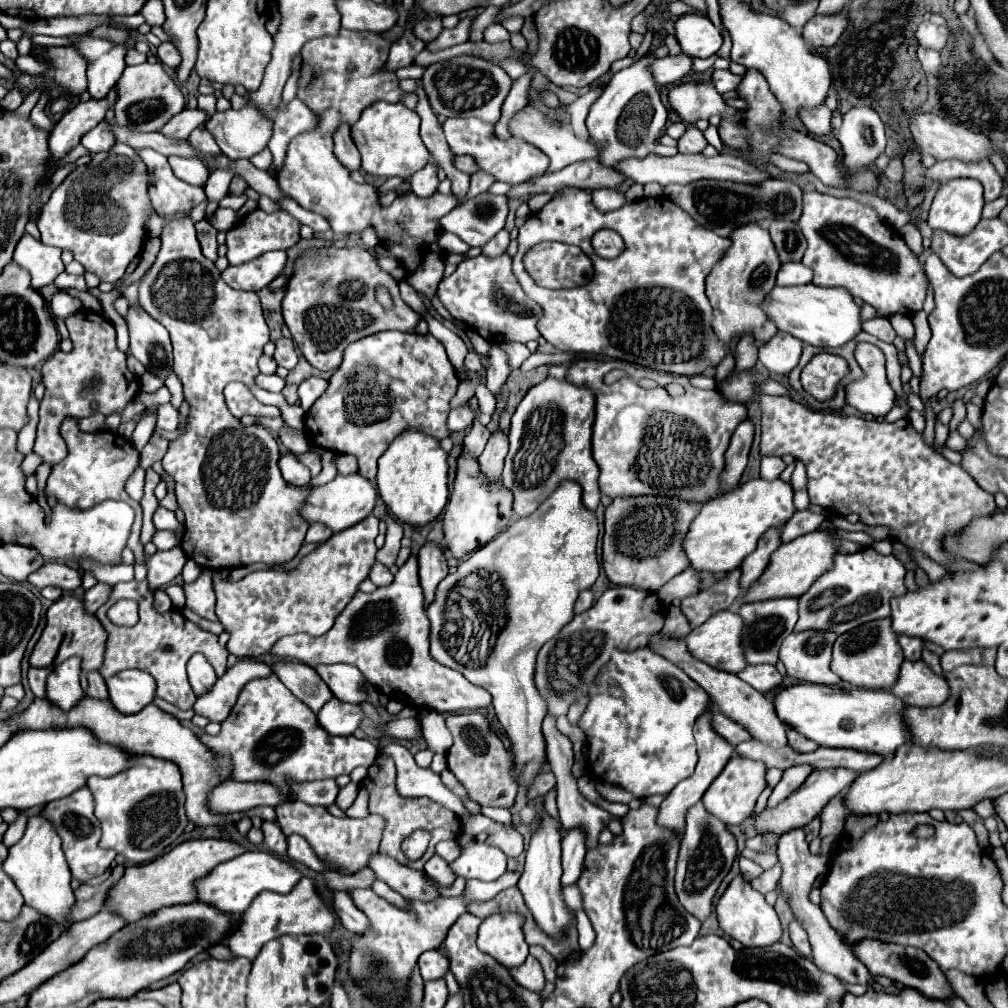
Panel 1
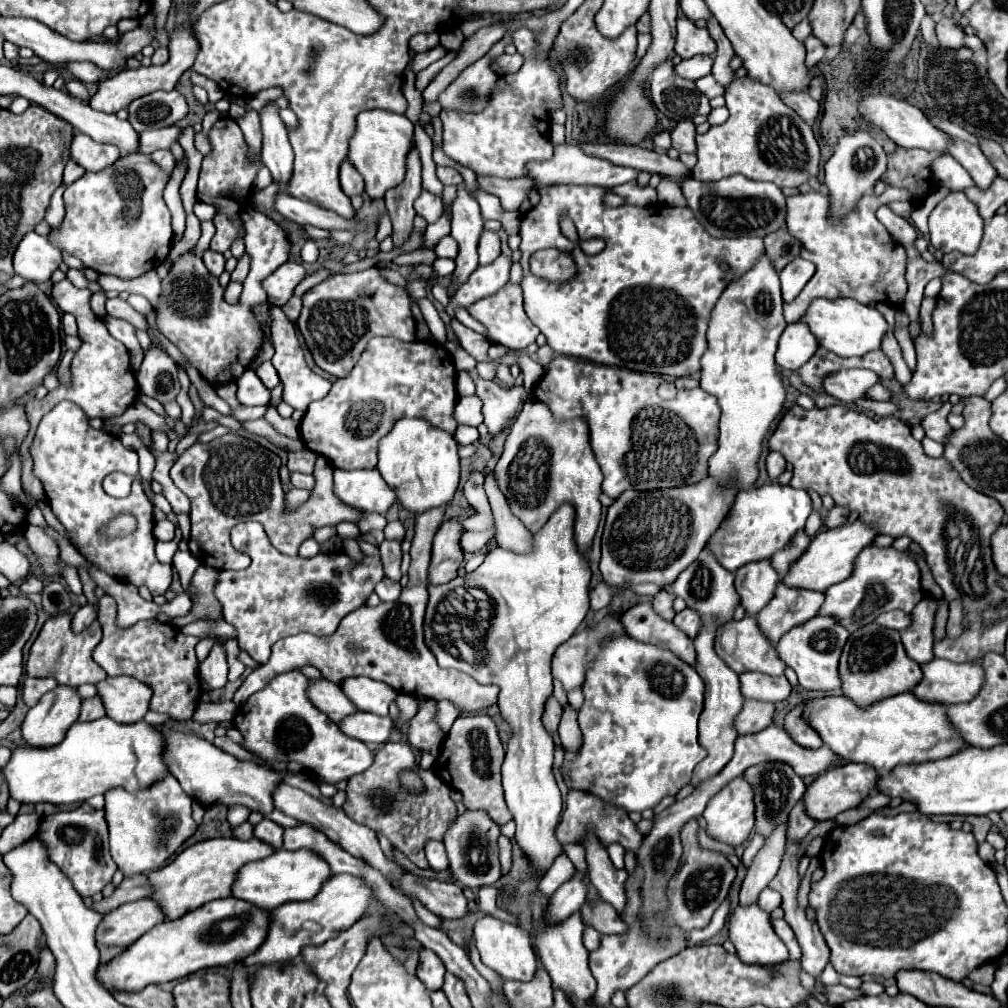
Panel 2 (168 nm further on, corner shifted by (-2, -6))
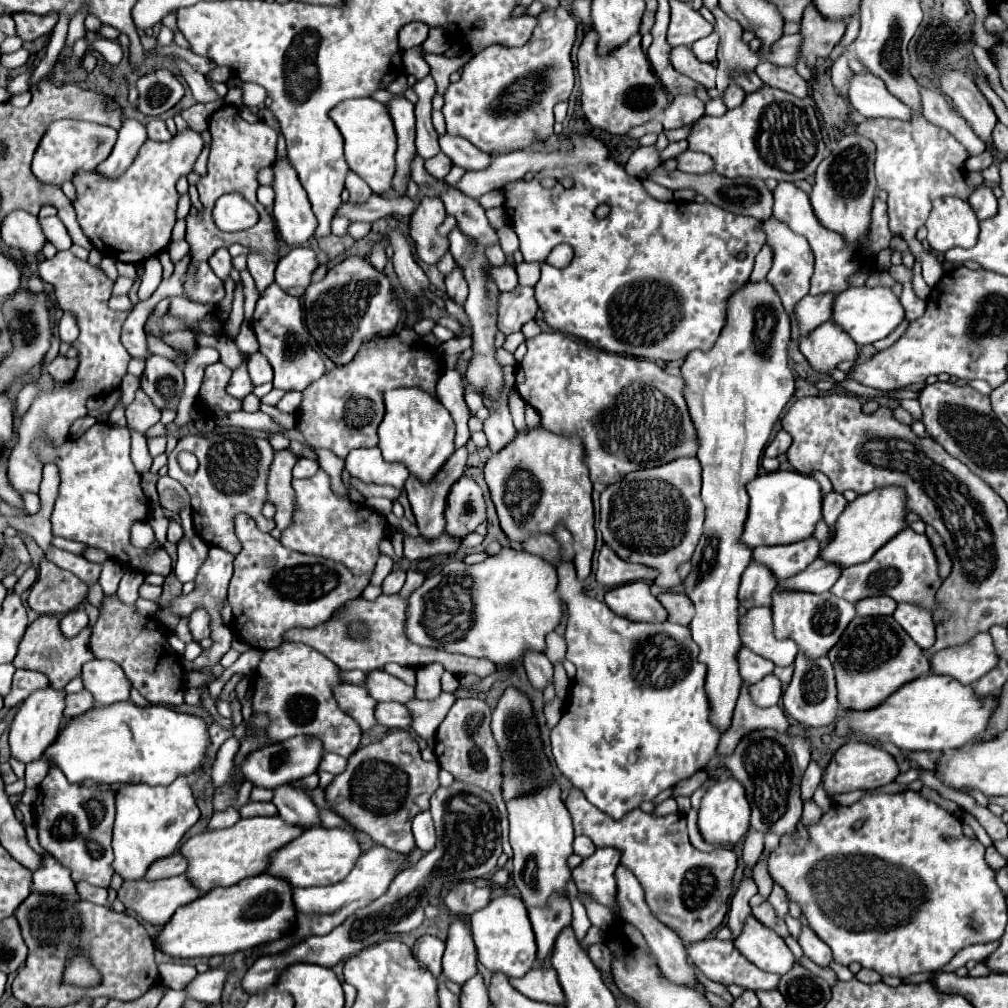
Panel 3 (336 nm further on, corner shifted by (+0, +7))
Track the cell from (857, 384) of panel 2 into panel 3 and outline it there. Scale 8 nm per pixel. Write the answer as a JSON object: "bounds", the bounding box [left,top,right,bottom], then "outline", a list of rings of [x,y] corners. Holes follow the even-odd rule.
{"bounds":[800,321,860,373],"outline":[[[826,321],[818,325],[818,329],[812,329],[812,333],[800,341],[800,351],[820,373],[836,369],[842,361],[854,363],[860,353],[852,337],[844,333],[840,325],[834,325],[834,321]]]}

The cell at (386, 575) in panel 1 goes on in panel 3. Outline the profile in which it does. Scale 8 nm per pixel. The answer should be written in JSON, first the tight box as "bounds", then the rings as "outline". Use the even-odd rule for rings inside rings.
{"bounds":[382,569,406,595],"outline":[[[394,569],[382,583],[382,593],[384,595],[394,595],[394,593],[400,593],[402,585],[404,585],[404,579],[406,579],[406,573],[404,569]]]}

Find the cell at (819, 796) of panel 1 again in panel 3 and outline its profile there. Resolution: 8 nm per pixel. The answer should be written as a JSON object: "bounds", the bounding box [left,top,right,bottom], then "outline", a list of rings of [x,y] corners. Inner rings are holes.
{"bounds":[824,741,900,795],"outline":[[[848,741],[834,753],[830,765],[826,767],[824,787],[826,787],[826,793],[830,793],[830,795],[848,793],[848,791],[856,791],[856,789],[878,789],[882,785],[892,783],[898,777],[898,773],[900,773],[898,761],[884,749],[872,747],[868,743]]]}

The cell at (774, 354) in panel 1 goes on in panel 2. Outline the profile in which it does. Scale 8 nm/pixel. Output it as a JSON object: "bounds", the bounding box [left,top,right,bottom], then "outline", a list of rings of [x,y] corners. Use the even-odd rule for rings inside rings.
{"bounds":[776,322,818,370],"outline":[[[794,322],[786,326],[786,330],[780,336],[776,364],[784,370],[798,370],[812,358],[816,348],[818,342],[808,330],[808,326],[804,322]]]}

